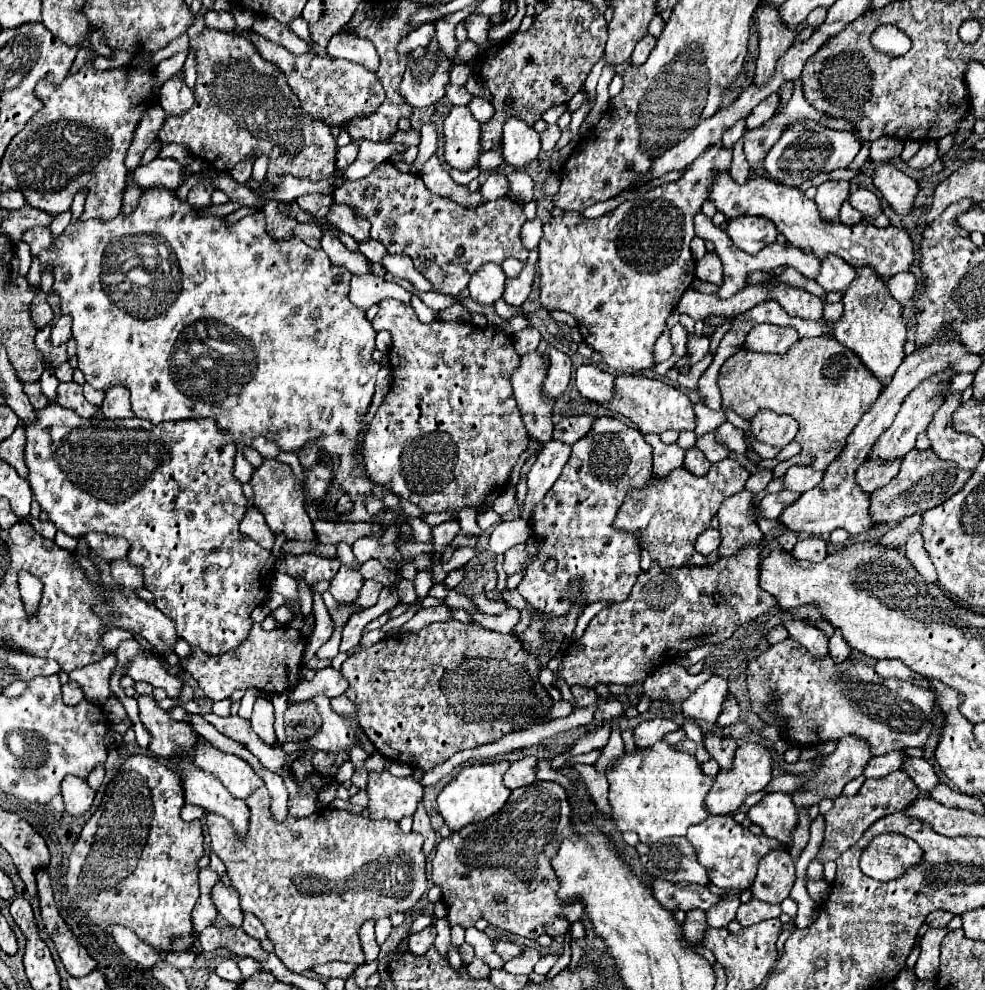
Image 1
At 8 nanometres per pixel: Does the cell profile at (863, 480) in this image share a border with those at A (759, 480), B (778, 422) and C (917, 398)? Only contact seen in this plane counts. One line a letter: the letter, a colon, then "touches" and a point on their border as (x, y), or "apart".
A: apart
B: apart
C: touches (884, 462)

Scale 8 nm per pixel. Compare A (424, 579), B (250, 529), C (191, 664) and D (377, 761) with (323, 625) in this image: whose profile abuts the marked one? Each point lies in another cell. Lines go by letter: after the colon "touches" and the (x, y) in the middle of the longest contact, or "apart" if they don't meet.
A: apart
B: apart
C: touches (304, 650)
D: apart

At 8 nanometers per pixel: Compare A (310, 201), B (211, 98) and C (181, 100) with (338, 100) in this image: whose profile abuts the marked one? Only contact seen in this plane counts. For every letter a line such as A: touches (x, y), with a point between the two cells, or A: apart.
A: apart
B: touches (287, 82)
C: apart

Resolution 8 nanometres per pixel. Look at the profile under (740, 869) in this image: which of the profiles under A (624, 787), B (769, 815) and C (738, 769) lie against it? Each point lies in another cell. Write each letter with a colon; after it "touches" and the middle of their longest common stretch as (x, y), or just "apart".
A: touches (696, 823)
B: touches (776, 839)
C: touches (720, 814)

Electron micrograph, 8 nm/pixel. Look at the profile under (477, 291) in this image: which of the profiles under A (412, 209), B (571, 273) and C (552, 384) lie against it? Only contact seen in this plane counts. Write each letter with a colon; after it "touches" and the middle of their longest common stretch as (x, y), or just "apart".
A: touches (481, 267)
B: apart
C: apart

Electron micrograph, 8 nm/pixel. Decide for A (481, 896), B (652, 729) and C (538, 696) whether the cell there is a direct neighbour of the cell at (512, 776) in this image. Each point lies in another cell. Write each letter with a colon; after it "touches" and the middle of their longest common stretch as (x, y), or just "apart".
A: touches (523, 785)
B: apart
C: apart

